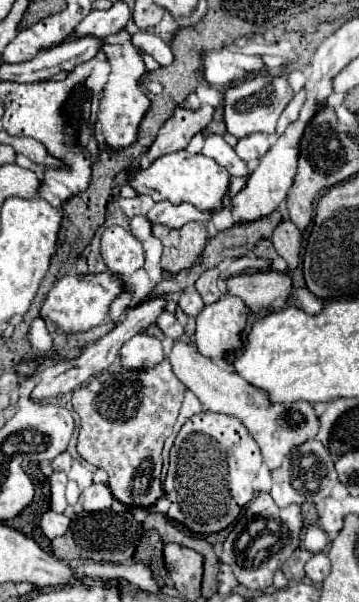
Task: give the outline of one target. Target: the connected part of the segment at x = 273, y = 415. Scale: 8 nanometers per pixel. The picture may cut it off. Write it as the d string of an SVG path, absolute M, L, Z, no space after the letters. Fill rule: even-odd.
M176 341L168 361L172 365L174 375L208 407L212 413L224 413L240 419L244 427L250 431L254 441L258 443L262 457L270 469L278 469L282 459L298 445L302 445L308 439L314 439L320 423L314 413L314 407L310 403L290 403L290 405L274 405L268 401L268 395L250 383L246 383L240 375L236 375L231 363L219 365L210 359L198 353L198 349L186 341Z

